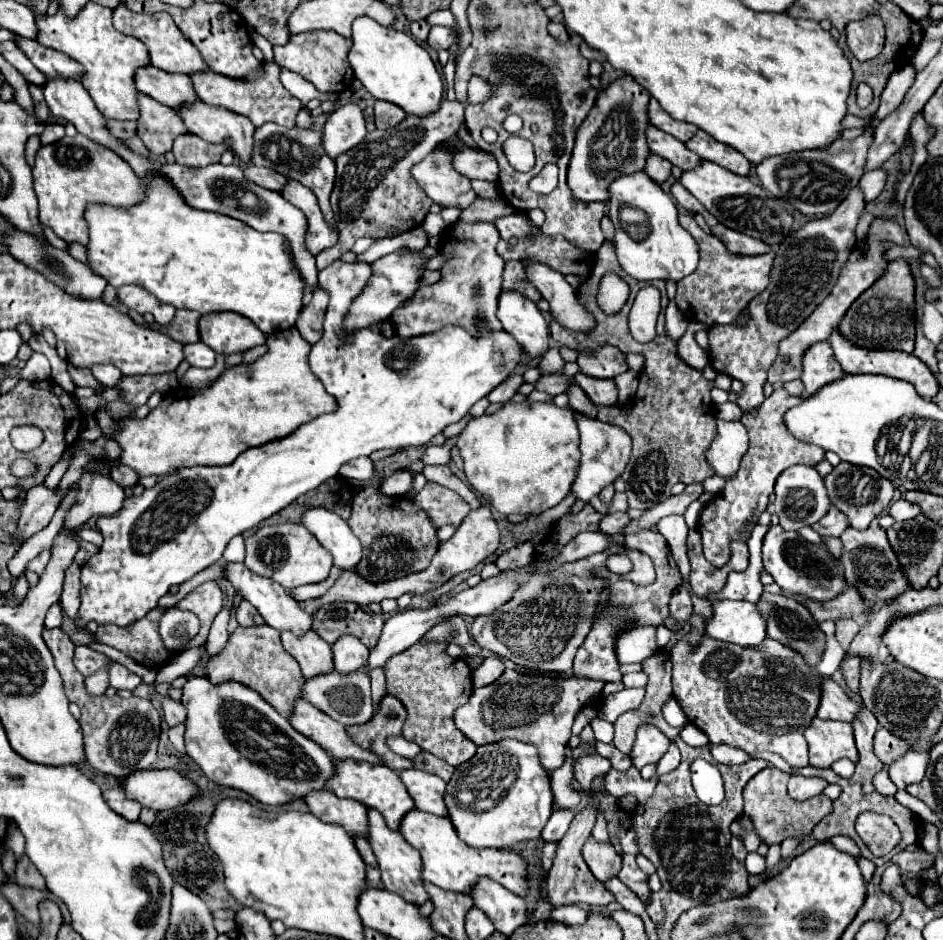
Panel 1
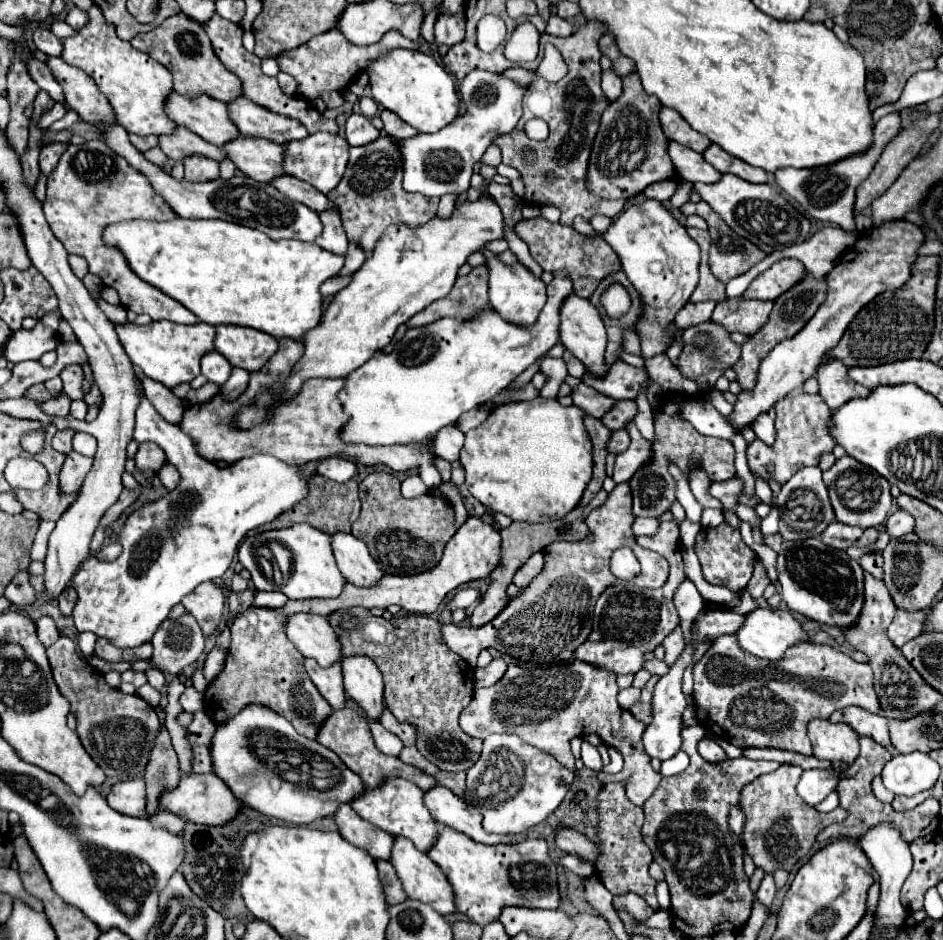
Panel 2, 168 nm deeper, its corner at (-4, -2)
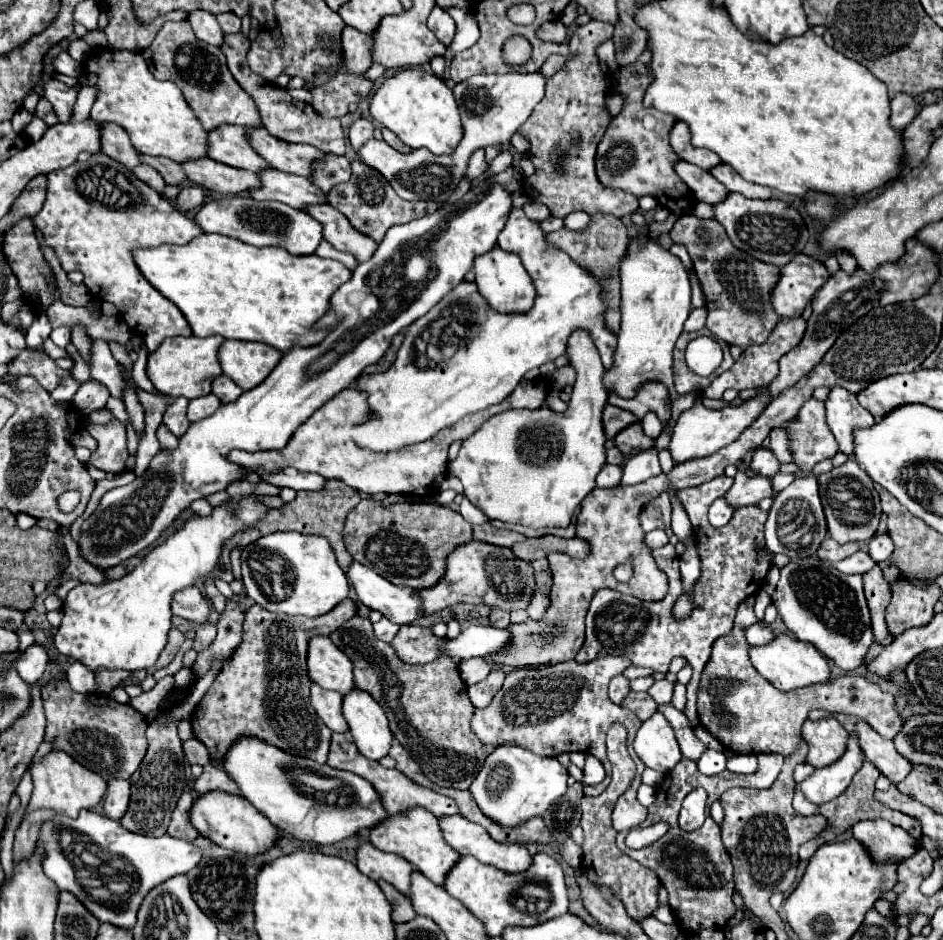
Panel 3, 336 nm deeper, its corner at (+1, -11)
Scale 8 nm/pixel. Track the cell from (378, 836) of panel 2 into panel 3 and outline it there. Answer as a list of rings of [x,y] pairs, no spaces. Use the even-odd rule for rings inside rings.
[[[360,835],[360,847],[356,859],[358,859],[358,869],[364,875],[368,875],[374,881],[384,879],[386,883],[394,885],[400,893],[410,897],[410,875],[414,873],[414,867],[410,867],[406,859],[378,851],[362,835]]]

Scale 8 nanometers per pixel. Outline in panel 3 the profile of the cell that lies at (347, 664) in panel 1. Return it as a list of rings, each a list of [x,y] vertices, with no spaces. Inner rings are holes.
[[[352,689],[344,697],[344,717],[358,751],[372,761],[380,761],[392,747],[392,733],[384,709],[366,691]]]

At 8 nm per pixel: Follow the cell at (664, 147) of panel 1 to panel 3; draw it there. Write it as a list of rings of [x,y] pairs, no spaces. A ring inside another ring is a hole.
[[[680,161],[676,165],[676,173],[680,175],[680,179],[690,187],[690,191],[694,193],[694,197],[698,201],[704,201],[704,203],[710,203],[710,205],[716,205],[716,203],[722,203],[726,199],[726,195],[730,191],[726,191],[726,187],[722,187],[722,183],[718,183],[708,171],[696,167],[696,165],[690,165],[686,161]]]

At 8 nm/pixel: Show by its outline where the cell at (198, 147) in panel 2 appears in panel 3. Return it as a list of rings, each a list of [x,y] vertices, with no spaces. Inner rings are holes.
[[[198,159],[198,161],[186,161],[182,163],[188,179],[194,185],[200,185],[204,189],[222,193],[222,195],[238,195],[248,193],[252,189],[258,189],[258,175],[252,171],[234,169],[228,165],[222,165],[214,159]]]

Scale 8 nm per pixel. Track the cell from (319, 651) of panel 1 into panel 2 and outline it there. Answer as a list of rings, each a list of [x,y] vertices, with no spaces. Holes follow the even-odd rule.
[[[305,658],[305,670],[313,684],[317,686],[319,694],[333,706],[333,710],[341,710],[345,702],[345,690],[343,690],[343,676],[341,676],[341,664],[337,662],[331,668],[321,668],[313,658]]]

